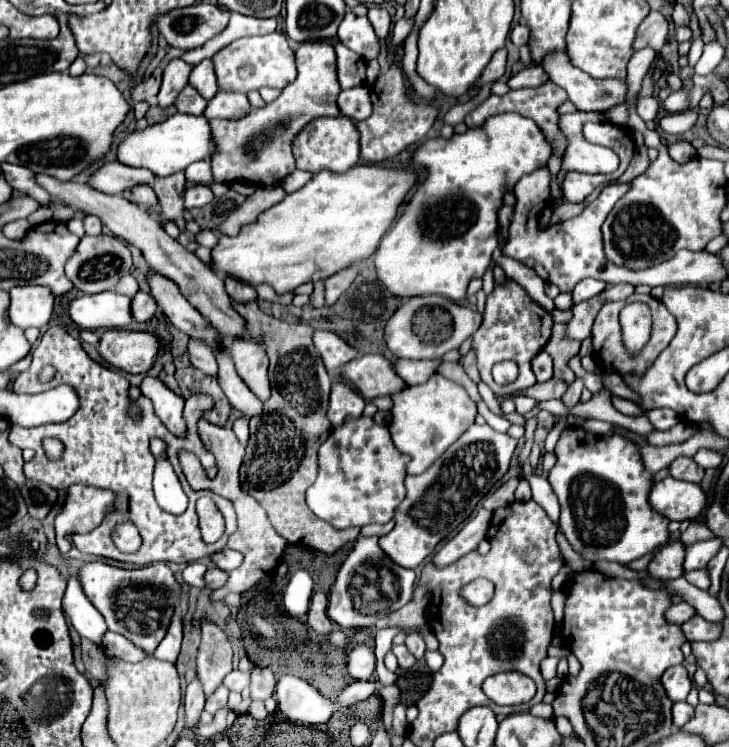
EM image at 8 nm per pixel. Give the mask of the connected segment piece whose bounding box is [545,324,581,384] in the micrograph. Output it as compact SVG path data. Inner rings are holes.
M554 324L552 335L545 350L551 354L553 364L555 364L555 378L561 378L563 382L571 384L575 380L575 374L567 366L567 360L580 351L581 342L577 340L567 340L565 336L565 324Z

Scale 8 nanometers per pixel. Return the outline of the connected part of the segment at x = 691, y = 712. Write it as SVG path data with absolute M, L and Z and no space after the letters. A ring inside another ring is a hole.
M675 702L673 704L673 724L679 730L681 726L687 724L687 720L691 720L695 716L695 708L689 706L687 702Z

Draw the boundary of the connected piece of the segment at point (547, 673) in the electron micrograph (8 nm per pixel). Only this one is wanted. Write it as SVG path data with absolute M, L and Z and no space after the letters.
M547 656L547 658L541 662L541 674L543 674L545 680L555 678L555 674L557 674L557 662L559 662L559 658L551 658L551 656Z

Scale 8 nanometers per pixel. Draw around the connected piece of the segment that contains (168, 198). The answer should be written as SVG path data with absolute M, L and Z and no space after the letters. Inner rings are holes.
M177 172L169 178L157 178L151 188L155 190L159 198L159 206L163 210L165 220L171 220L179 226L181 232L185 232L185 206L183 206L183 194L185 194L185 174Z

